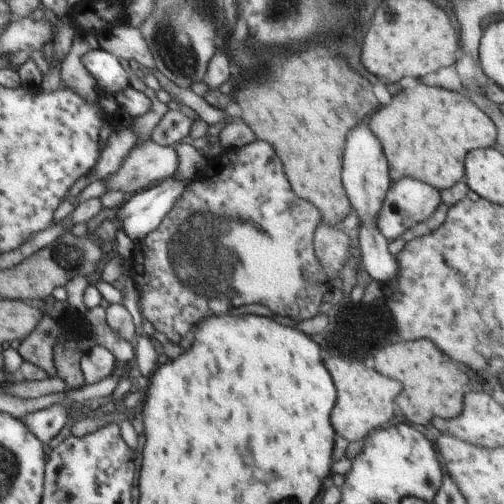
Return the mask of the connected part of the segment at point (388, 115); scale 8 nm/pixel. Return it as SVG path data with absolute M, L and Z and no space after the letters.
M421 81L393 96L388 106L379 106L368 115L368 128L378 136L384 156L388 160L391 182L402 178L414 178L430 184L436 190L452 188L465 178L465 158L476 149L495 147L497 129L494 122L470 100L464 92L446 90L442 86L428 86Z

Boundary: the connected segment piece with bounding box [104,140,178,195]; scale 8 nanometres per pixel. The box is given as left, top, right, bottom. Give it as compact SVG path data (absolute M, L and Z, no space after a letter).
M148 140L146 144L136 144L120 168L104 179L104 184L107 191L122 190L124 195L138 193L158 180L173 177L176 168L178 154L174 147L162 147Z

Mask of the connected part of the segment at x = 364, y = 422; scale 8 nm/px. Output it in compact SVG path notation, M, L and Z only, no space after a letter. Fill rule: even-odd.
M330 356L324 360L336 390L336 406L332 410L332 426L338 436L344 436L350 442L362 441L376 428L384 428L394 416L394 400L402 393L403 385L398 380L386 378L376 370L364 366L362 362Z

